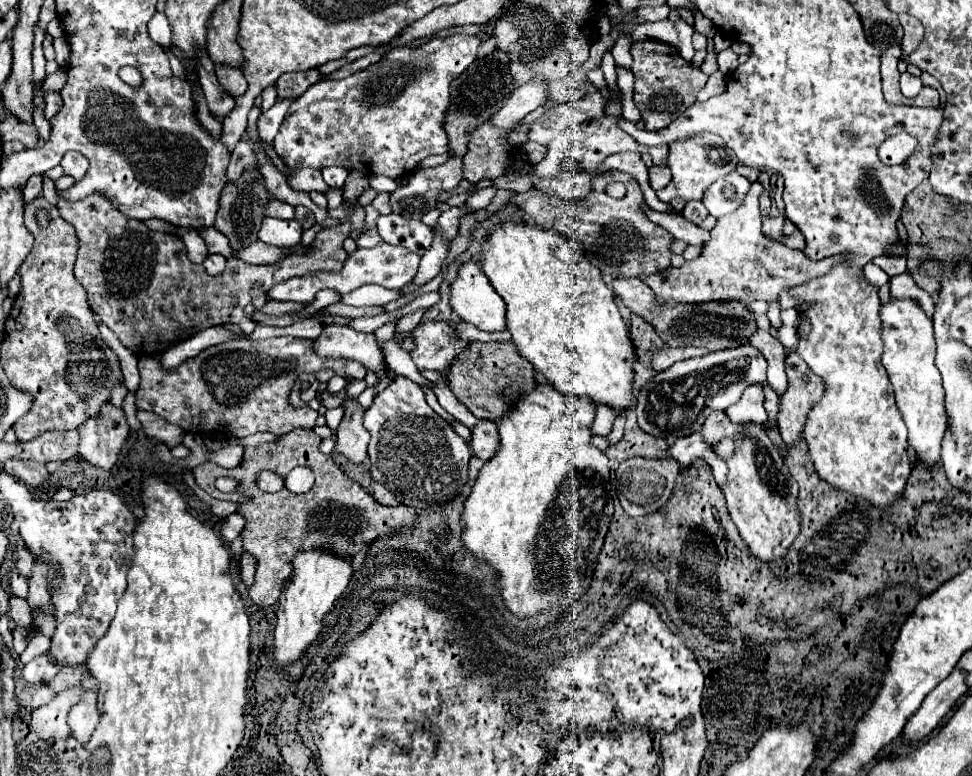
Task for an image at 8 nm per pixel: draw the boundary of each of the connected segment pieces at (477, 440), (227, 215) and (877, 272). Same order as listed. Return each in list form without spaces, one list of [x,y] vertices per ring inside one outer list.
[[[478,421],[478,425],[472,429],[472,441],[470,441],[474,455],[482,461],[492,459],[498,445],[498,427],[494,421]]]
[[[256,169],[244,171],[236,181],[228,181],[222,197],[220,197],[220,209],[216,215],[214,227],[224,233],[230,239],[230,245],[234,251],[240,251],[252,243],[258,241],[258,229],[264,219],[264,207],[268,203],[268,191],[264,187],[264,177]]]
[[[868,263],[868,267],[866,267],[866,277],[868,277],[868,281],[874,283],[876,287],[882,287],[884,283],[888,283],[888,275],[886,275],[878,265],[874,265],[874,263]]]

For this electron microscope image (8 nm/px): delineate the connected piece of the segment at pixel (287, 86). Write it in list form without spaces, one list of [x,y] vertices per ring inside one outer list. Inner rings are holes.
[[[318,69],[300,71],[300,73],[284,73],[276,81],[276,91],[280,99],[294,99],[294,95],[304,93],[310,85],[322,81],[324,75]]]

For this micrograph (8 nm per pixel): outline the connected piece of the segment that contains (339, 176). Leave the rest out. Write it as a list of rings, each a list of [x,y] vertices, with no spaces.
[[[324,167],[322,175],[324,175],[324,181],[328,183],[328,187],[340,189],[344,185],[346,177],[348,177],[348,169],[344,169],[344,167]]]

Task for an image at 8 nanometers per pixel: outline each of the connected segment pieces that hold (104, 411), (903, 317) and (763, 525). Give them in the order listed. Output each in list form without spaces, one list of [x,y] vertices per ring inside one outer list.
[[[104,403],[104,407],[100,407],[100,413],[96,417],[86,419],[78,427],[80,435],[78,451],[92,465],[98,465],[102,469],[112,469],[112,465],[118,461],[128,431],[130,427],[122,407]]]
[[[890,297],[888,303],[880,307],[882,321],[882,341],[884,353],[880,363],[888,371],[894,387],[896,405],[908,427],[908,441],[914,453],[928,465],[940,463],[940,443],[946,433],[946,409],[944,409],[944,387],[942,377],[934,365],[934,329],[932,319],[922,311],[914,299]]]
[[[714,411],[712,415],[706,417],[702,425],[702,437],[704,443],[714,451],[716,443],[720,443],[726,437],[734,439],[736,433],[740,435],[740,431],[744,431],[744,427],[748,427],[752,435],[736,443],[734,455],[726,459],[728,473],[726,473],[726,483],[720,485],[720,491],[724,493],[728,513],[734,525],[738,527],[742,539],[750,547],[750,551],[760,561],[774,561],[786,555],[786,547],[800,533],[800,511],[796,505],[798,483],[792,479],[774,443],[768,439],[764,431],[760,431],[760,425],[732,423],[722,411]]]

